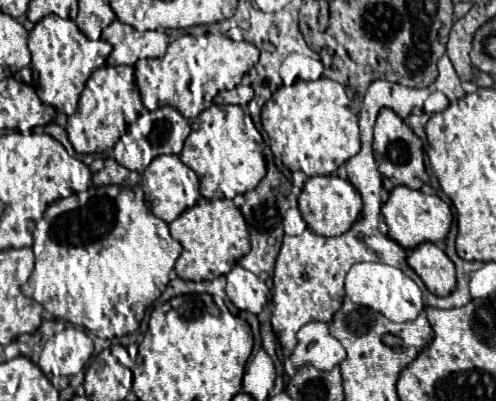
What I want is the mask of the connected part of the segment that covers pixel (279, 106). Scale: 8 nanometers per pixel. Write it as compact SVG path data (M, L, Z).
M321 77L317 81L299 81L293 87L279 87L261 109L261 125L263 125L265 133L269 135L269 145L271 145L273 153L281 155L281 163L289 171L301 169L307 177L331 175L347 159L357 155L359 147L361 147L357 115L351 111L349 103L351 101L349 101L343 85L339 85L337 81L331 81L327 77Z

